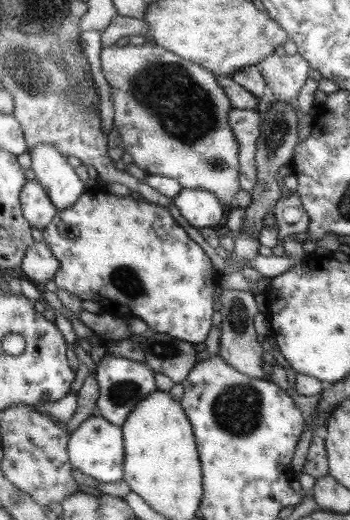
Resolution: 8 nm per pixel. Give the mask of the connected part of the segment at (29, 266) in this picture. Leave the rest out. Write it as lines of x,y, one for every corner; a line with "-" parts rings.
37,241
27,249
19,268
22,270
23,277
42,288
49,280
54,280
59,261
45,241

